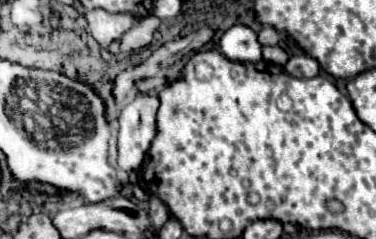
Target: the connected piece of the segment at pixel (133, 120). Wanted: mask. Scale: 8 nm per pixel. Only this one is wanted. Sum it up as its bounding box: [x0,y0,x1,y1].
[118,96,158,172]

